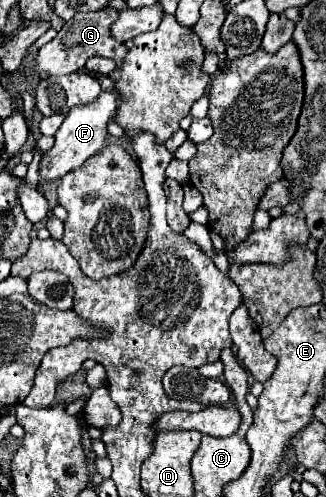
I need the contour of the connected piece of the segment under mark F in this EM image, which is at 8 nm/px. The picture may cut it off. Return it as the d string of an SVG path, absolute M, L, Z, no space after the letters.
M115 88L113 92L103 90L97 100L69 110L65 122L61 124L61 128L55 134L55 146L49 152L45 152L45 156L41 160L41 178L45 178L45 180L61 178L71 170L77 170L87 158L97 154L105 146L105 138L109 136L107 124L113 120L119 104L121 104L121 94Z

